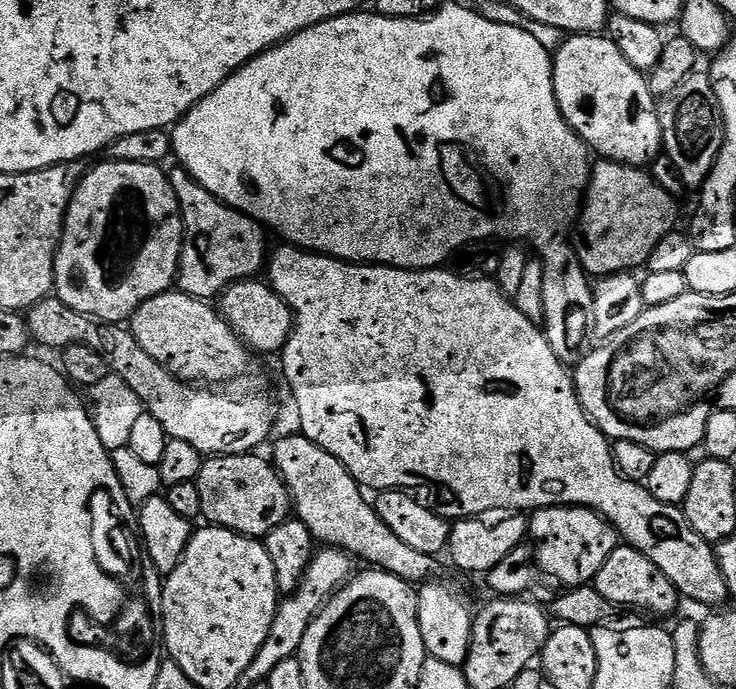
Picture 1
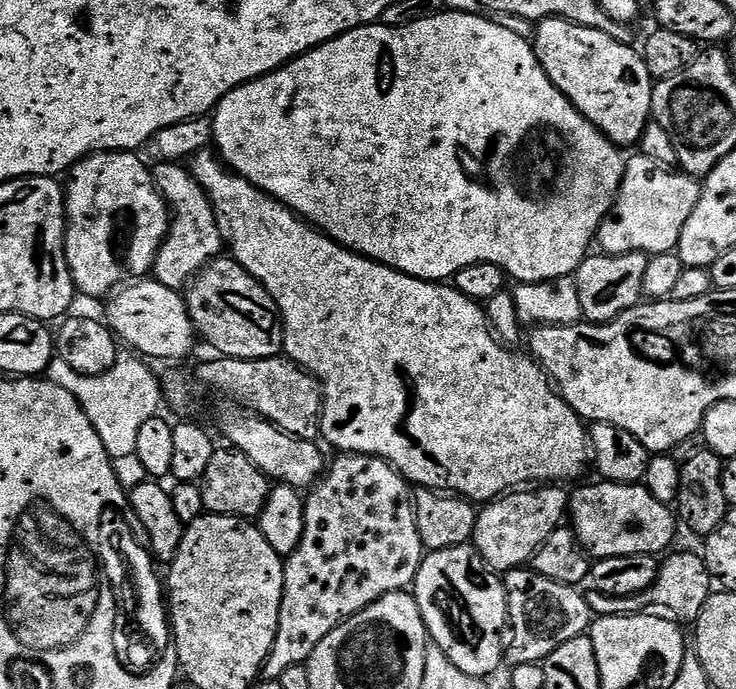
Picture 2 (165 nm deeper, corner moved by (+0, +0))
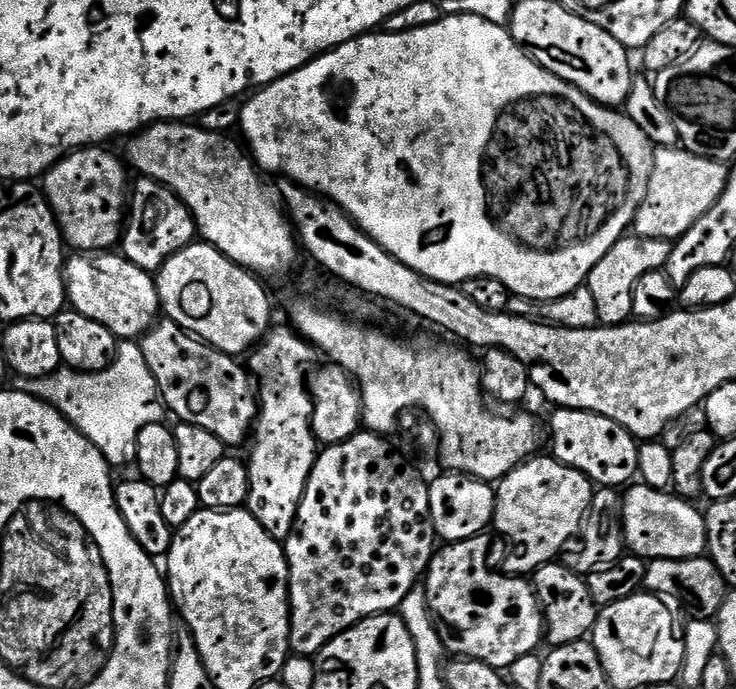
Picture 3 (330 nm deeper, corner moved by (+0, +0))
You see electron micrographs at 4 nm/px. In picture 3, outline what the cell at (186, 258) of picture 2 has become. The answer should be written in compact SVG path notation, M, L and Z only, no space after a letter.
M140 176L137 181L130 188L130 211L122 237L122 255L134 262L134 266L155 274L171 256L193 243L198 231L188 207L164 184L148 176Z

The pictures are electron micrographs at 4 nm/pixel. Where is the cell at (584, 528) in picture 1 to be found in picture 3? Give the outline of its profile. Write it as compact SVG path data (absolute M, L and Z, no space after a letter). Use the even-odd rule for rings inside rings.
M636 482L623 493L624 543L633 556L649 560L685 560L705 555L708 531L705 513L683 496L660 491L643 482ZM629 491L629 492L628 492ZM628 492L628 493L627 493Z

